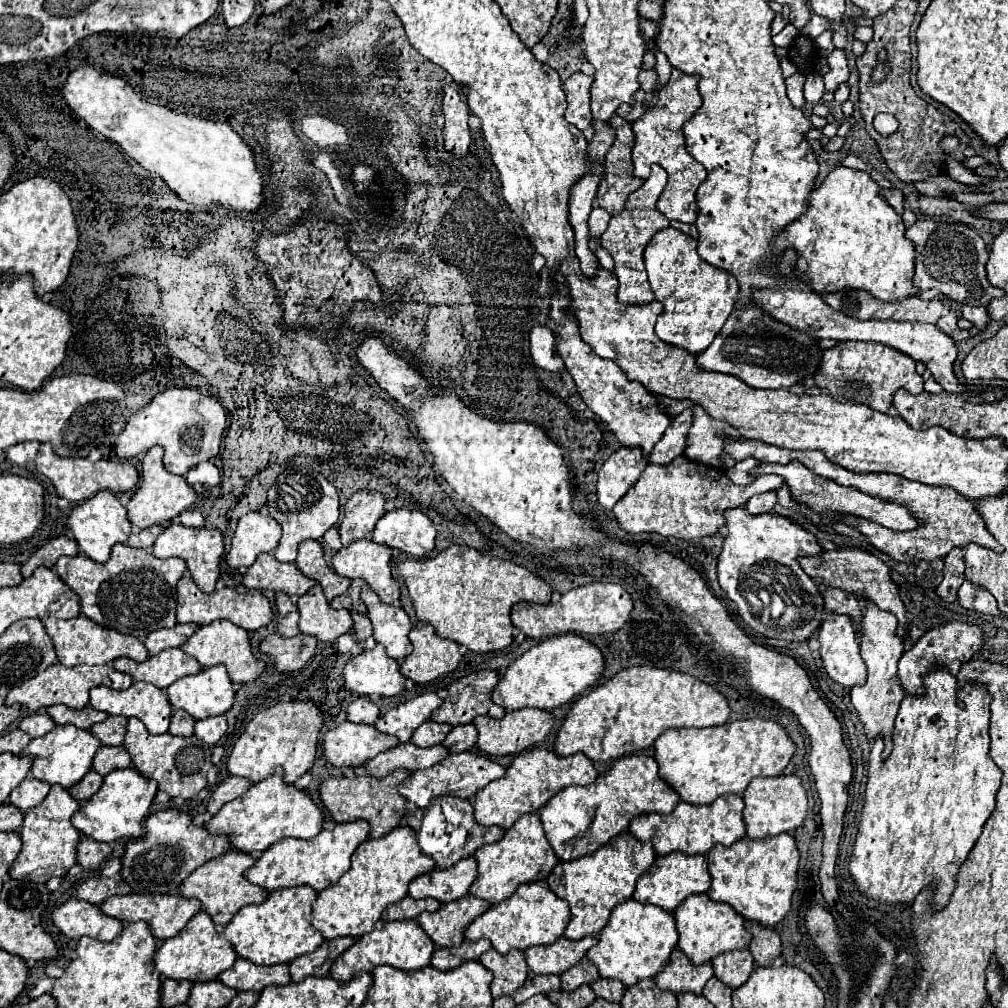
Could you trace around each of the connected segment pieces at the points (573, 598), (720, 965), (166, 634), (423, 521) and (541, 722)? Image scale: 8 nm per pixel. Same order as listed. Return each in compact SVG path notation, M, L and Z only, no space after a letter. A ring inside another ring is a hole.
M586 584L562 596L558 604L516 604L512 608L512 624L528 638L542 640L558 634L610 634L620 630L632 612L634 604L630 594L618 584Z
M732 950L716 956L712 966L716 978L720 978L726 986L740 988L754 970L754 958L750 950Z
M178 624L174 628L162 628L162 630L148 634L144 644L146 644L148 652L154 656L154 654L160 654L166 648L182 646L196 630L198 630L198 624Z
M398 508L386 512L380 518L380 522L374 528L372 540L422 558L434 550L436 528L426 514L418 510Z
M522 708L516 712L508 712L500 720L490 718L490 716L478 716L474 720L474 726L478 730L478 748L488 756L520 754L520 752L532 748L534 744L542 742L550 734L554 724L556 724L554 714L550 714L546 710L536 710L536 708Z

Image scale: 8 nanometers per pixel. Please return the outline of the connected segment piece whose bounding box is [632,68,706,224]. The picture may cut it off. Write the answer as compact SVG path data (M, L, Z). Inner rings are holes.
M672 68L670 80L658 90L658 104L656 108L648 110L642 118L638 118L632 126L636 134L636 144L632 150L632 162L634 162L634 174L638 178L648 178L650 166L660 164L668 172L668 184L666 190L660 196L660 202L656 208L668 218L668 220L680 220L686 224L692 224L698 214L696 206L696 190L706 180L706 170L700 166L700 162L690 156L686 150L682 126L688 122L702 106L702 96L698 92L698 76L684 74L678 68Z

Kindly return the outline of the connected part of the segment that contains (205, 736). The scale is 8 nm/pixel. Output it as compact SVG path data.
M212 716L204 720L196 720L194 736L204 740L206 744L214 746L226 732L226 716Z

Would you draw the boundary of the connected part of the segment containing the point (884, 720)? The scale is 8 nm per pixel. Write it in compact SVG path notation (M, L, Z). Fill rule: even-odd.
M866 602L864 608L864 620L860 622L860 654L868 666L868 678L864 686L854 686L850 690L850 698L854 708L858 710L858 716L864 724L866 736L872 740L876 734L884 736L884 758L892 752L892 732L894 732L894 720L900 710L900 702L906 696L902 682L898 678L898 660L904 652L906 640L896 634L898 622L894 614L888 614L886 610L880 610L878 606L872 606Z

